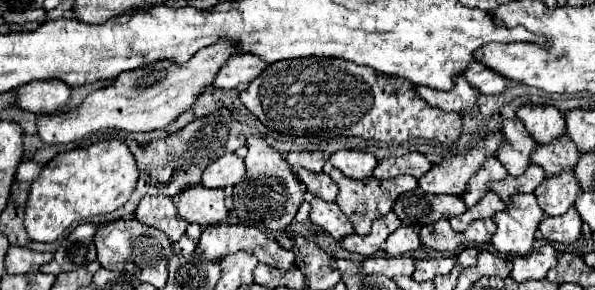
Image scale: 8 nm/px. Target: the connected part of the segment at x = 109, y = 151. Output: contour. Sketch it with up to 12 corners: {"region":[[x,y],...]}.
{"region":[[117,138],[57,154],[31,184],[25,228],[55,242],[117,210],[139,170]]}

